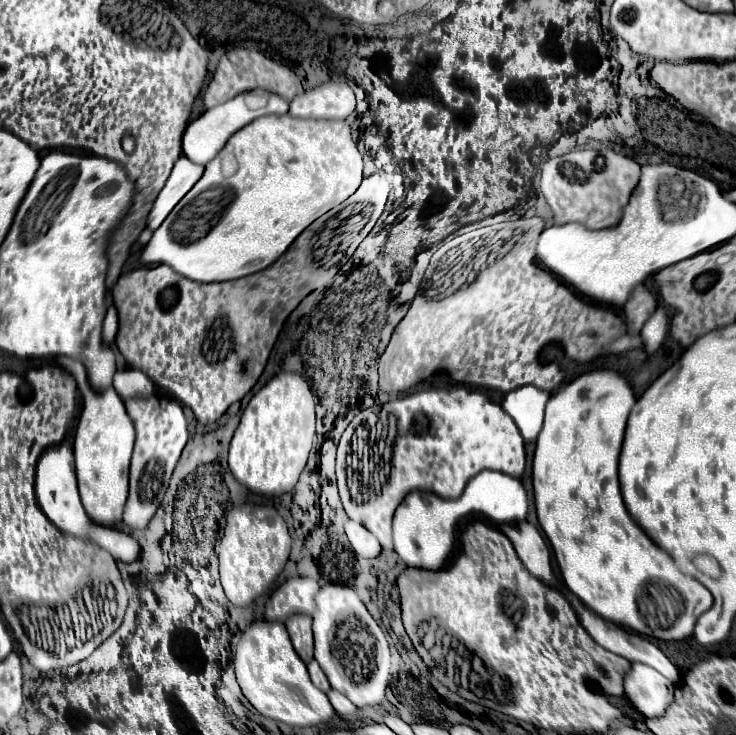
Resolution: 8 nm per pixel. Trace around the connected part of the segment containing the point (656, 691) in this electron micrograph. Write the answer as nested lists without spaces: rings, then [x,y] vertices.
[[[633,662],[623,676],[625,696],[643,718],[659,718],[673,702],[673,682],[657,670]]]

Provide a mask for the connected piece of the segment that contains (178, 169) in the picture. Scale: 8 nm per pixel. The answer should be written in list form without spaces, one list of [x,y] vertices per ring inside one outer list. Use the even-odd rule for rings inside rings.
[[[181,156],[175,166],[173,172],[169,176],[169,180],[165,182],[163,190],[159,192],[159,196],[153,202],[153,208],[147,216],[147,228],[149,230],[157,230],[161,226],[161,222],[167,218],[167,214],[175,208],[175,204],[185,196],[185,192],[195,186],[195,182],[203,176],[203,166],[193,164],[191,160],[187,160],[185,156]]]

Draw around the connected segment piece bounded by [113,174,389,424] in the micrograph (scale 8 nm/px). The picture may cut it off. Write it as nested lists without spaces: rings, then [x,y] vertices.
[[[373,174],[365,178],[361,182],[361,188],[357,188],[357,192],[343,202],[343,208],[337,214],[337,207],[325,213],[325,226],[318,226],[318,219],[315,220],[306,228],[307,232],[303,232],[303,236],[299,236],[299,240],[295,240],[295,244],[291,244],[291,248],[263,272],[208,284],[191,282],[167,264],[159,264],[155,268],[139,268],[123,274],[113,286],[113,304],[119,316],[119,330],[115,338],[119,352],[131,368],[145,372],[153,380],[153,384],[165,388],[183,406],[189,406],[201,424],[219,420],[225,410],[233,402],[241,400],[259,380],[287,316],[309,292],[317,288],[317,284],[319,288],[329,288],[333,284],[333,276],[337,274],[339,266],[343,266],[353,256],[357,246],[375,226],[385,208],[387,194],[389,184],[383,176]]]

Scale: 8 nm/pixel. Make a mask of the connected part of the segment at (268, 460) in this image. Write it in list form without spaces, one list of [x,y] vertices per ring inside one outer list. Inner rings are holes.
[[[297,372],[271,378],[247,404],[229,448],[233,476],[251,492],[277,496],[293,490],[307,464],[315,438],[315,400],[307,380]]]

